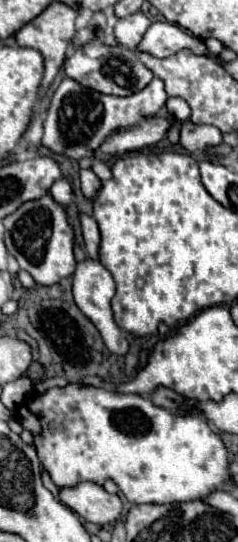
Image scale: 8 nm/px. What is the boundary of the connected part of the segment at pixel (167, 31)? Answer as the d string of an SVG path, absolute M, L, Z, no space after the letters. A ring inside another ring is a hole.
M154 22L148 28L148 32L144 34L138 48L150 52L156 58L168 58L168 56L180 52L182 48L190 48L190 52L194 52L196 56L208 56L208 58L218 60L218 56L212 56L208 52L208 48L202 40L198 40L184 28L170 24L170 22Z

